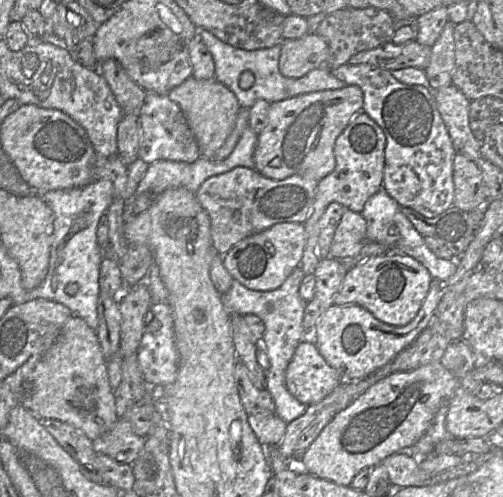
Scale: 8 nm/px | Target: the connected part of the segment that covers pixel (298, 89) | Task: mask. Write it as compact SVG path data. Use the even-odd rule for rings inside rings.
M199 29L198 35L213 57L215 79L234 93L240 108L249 109L256 101L261 99L273 103L303 94L341 89L346 86L343 81L333 76L330 69L326 67L313 69L300 78L285 77L279 69L281 44L264 49L244 50L222 42L211 32L204 29ZM246 71L254 75L254 83L250 88L244 90L239 86L239 78Z

